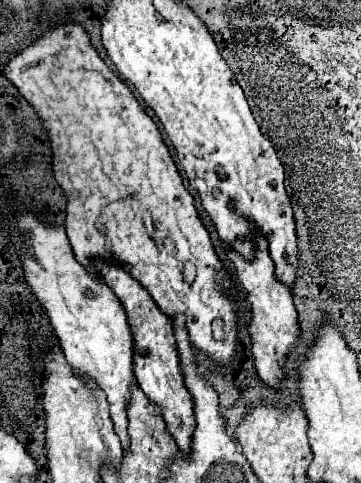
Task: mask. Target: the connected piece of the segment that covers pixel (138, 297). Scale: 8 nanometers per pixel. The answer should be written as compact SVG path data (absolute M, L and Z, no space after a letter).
M98 260L96 264L98 264L96 268L100 270L102 278L114 290L114 294L120 298L120 302L126 310L128 324L134 334L134 374L136 374L138 386L154 404L160 406L168 432L176 440L180 452L184 456L188 456L194 426L196 426L194 400L192 400L192 394L188 394L188 388L184 384L184 374L180 368L180 356L178 356L178 348L176 348L172 320L156 306L156 302L144 290L144 286L140 286L140 282L136 282L126 270L122 270L114 264L108 264L104 260L102 262Z

